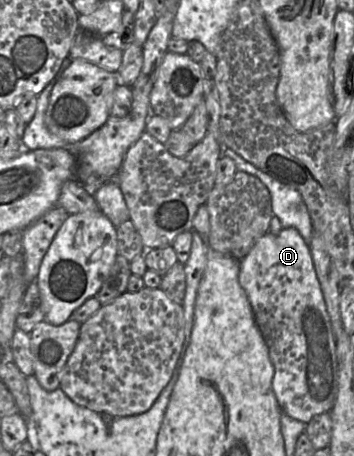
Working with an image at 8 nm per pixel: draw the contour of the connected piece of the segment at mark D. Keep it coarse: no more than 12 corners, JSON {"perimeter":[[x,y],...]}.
{"perimeter":[[260,237],[239,283],[282,413],[330,412],[336,343],[308,244]]}

